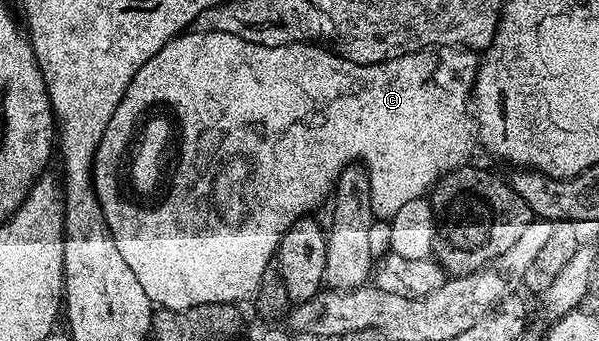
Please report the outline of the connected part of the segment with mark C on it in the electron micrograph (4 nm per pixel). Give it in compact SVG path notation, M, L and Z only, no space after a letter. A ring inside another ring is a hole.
M182 32L182 33L180 33L180 34L178 34L178 35L177 35L177 37L175 37L175 38L172 38L172 39L171 39L171 41L170 41L170 42L168 42L168 44L167 44L167 45L165 45L165 46L164 46L164 48L162 48L162 49L161 49L161 50L160 50L160 51L159 51L159 52L155 52L155 56L151 56L151 60L147 60L147 64L143 64L143 68L139 68L139 72L135 72L135 80L131 80L131 84L130 84L130 85L129 85L129 87L128 87L128 88L127 88L127 92L126 92L126 93L125 93L125 95L124 95L124 96L123 96L123 100L122 100L122 101L121 101L121 103L120 103L120 104L119 104L119 108L115 108L115 116L111 116L111 120L110 120L110 121L109 121L109 123L108 123L108 124L107 124L107 130L106 130L106 131L105 131L105 132L103 132L103 138L102 138L102 139L101 139L101 140L99 140L99 148L98 148L98 149L97 149L97 151L96 151L96 152L95 152L95 156L94 156L94 157L93 157L93 187L94 187L94 188L96 188L96 189L97 189L97 197L98 197L98 198L100 198L100 199L101 199L101 207L102 207L102 208L103 208L103 209L104 209L104 210L105 210L105 222L106 222L106 224L108 224L108 225L109 225L109 231L110 231L110 232L111 232L111 236L112 236L112 237L113 237L113 239L114 239L114 240L115 240L115 248L119 248L119 252L120 252L120 254L122 254L122 256L123 256L123 260L127 260L127 268L131 268L131 272L135 272L135 280L139 280L139 284L143 284L143 292L147 292L147 296L148 296L148 297L149 297L149 299L150 299L150 300L152 300L152 301L153 301L153 302L154 302L154 301L155 301L155 299L156 299L156 298L161 298L161 301L159 301L159 303L158 303L158 305L157 305L157 306L158 306L158 307L161 307L161 308L164 308L164 309L166 309L166 310L186 310L186 309L187 309L187 308L191 308L191 307L192 307L192 306L202 306L202 305L203 305L203 304L207 304L207 303L208 303L208 302L231 302L231 303L234 303L234 304L241 304L241 301L243 301L243 300L244 300L244 298L249 298L249 299L252 299L252 298L253 298L253 297L254 297L254 295L256 295L256 292L257 292L257 289L259 289L259 288L260 288L260 286L261 286L261 283L262 283L262 282L263 282L263 268L267 268L267 264L268 264L268 263L269 263L269 262L271 262L271 261L274 261L274 258L275 258L275 255L276 255L276 253L277 253L277 245L278 245L278 244L280 244L280 242L281 242L281 241L282 241L282 240L283 240L283 236L284 236L284 235L285 235L285 233L286 233L286 232L287 232L287 228L291 228L291 224L295 224L295 220L299 220L299 219L300 219L300 218L304 218L304 217L306 217L306 215L308 215L308 214L309 214L309 213L310 213L310 212L313 212L313 209L315 209L315 208L316 208L316 206L317 206L317 205L319 205L319 204L320 204L320 202L321 202L321 201L323 201L323 200L324 200L324 198L325 198L325 201L326 201L326 199L328 199L328 198L329 198L329 197L330 197L330 195L332 195L332 192L333 192L333 187L334 187L334 185L335 185L335 183L336 183L336 181L337 181L337 177L338 177L338 176L340 176L340 175L341 175L341 173L342 173L342 172L343 172L343 168L344 168L344 167L345 167L345 166L348 166L348 165L350 165L350 164L353 164L353 163L356 163L356 162L358 162L358 163L360 163L360 165L362 165L362 166L364 166L364 168L365 168L365 170L366 170L366 171L367 171L367 173L369 173L369 176L370 176L370 179L371 179L371 181L372 181L372 184L373 184L373 213L374 213L374 215L376 215L376 217L377 217L377 218L378 218L378 219L386 219L386 220L389 220L389 219L392 219L392 216L393 216L393 214L394 214L394 213L395 213L395 212L399 212L399 208L403 208L403 204L407 204L407 200L415 200L415 199L416 199L416 198L425 198L425 197L426 197L426 195L428 195L428 194L429 194L429 193L430 193L430 191L432 191L432 189L433 189L433 185L434 185L434 183L436 183L436 182L438 182L438 180L439 180L439 179L441 179L441 177L442 177L442 176L444 176L444 175L445 175L445 174L449 174L449 173L451 173L451 171L452 171L452 170L457 170L457 169L459 169L459 167L461 167L461 166L463 166L463 165L466 165L466 163L468 163L468 162L469 162L469 161L470 161L470 158L469 158L469 149L471 149L471 148L472 148L472 146L473 146L473 142L474 142L474 146L475 146L475 123L474 123L474 121L473 121L473 119L472 119L472 117L471 117L471 95L472 95L472 93L473 93L473 81L474 81L474 80L475 80L475 76L476 76L476 75L477 75L477 64L478 64L478 61L479 61L479 54L478 54L478 51L475 51L475 50L470 50L470 49L468 49L468 48L466 48L466 47L463 47L463 46L430 46L430 47L429 47L429 49L427 49L427 50L420 50L420 51L419 51L419 52L415 52L415 53L414 53L414 54L408 54L408 55L407 55L407 56L399 56L399 57L398 57L398 58L389 58L389 59L387 59L387 60L386 60L386 62L376 62L376 63L375 63L375 64L359 64L359 63L358 63L358 62L350 62L350 61L349 61L349 59L348 59L348 58L346 58L346 57L344 57L344 56L342 56L342 55L341 55L341 54L340 54L340 53L337 53L337 52L334 52L334 54L332 54L332 52L331 52L331 51L329 51L329 50L324 50L324 48L323 48L323 47L321 47L321 44L310 44L310 43L308 43L308 42L296 42L296 43L295 43L295 44L287 44L287 45L286 45L286 46L280 46L280 47L279 47L279 48L267 48L267 47L266 47L266 46L264 46L264 45L263 45L263 44L251 44L251 43L250 43L250 42L248 42L248 41L247 41L247 40L243 40L243 39L242 39L242 38L240 38L240 37L239 37L239 36L231 36L231 35L230 35L230 34L228 34L228 33L227 33L227 32ZM155 98L158 98L158 100L159 100L159 101L161 101L161 102L166 102L166 104L167 104L167 105L169 105L169 106L173 106L173 110L174 110L174 112L175 112L175 113L177 113L177 118L178 118L178 120L179 120L179 121L181 121L181 137L179 137L179 144L181 144L181 145L182 145L182 146L184 146L184 148L185 148L185 182L181 182L181 194L185 194L185 198L181 198L181 202L173 202L173 206L169 206L169 214L165 214L165 210L161 210L161 214L137 214L137 209L135 209L135 210L129 210L129 206L121 206L121 202L122 202L122 200L124 200L124 198L125 198L125 197L126 197L126 195L125 195L125 194L124 194L124 193L123 193L123 190L120 190L120 188L119 188L119 187L117 187L117 169L119 169L119 168L120 168L120 166L121 166L121 138L125 138L125 137L127 137L127 136L128 136L128 134L129 134L129 133L131 133L131 132L132 132L132 130L133 130L133 125L135 125L135 126L134 126L134 130L135 130L135 127L136 127L136 126L137 126L137 125L138 125L138 122L137 122L137 117L139 117L139 116L140 116L140 114L141 114L141 113L143 113L143 112L144 112L144 110L145 110L145 109L147 109L147 108L148 108L148 106L151 106L151 105L153 105L153 104L154 104L154 102L155 102Z

